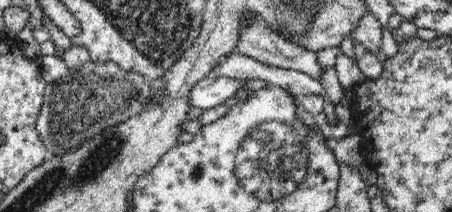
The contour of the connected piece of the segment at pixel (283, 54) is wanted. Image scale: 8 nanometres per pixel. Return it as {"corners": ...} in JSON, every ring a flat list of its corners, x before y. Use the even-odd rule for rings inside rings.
{"corners":[[261,17,245,25,238,44,239,54,269,67,303,72,320,82,325,67,318,63,315,50,284,40]]}

